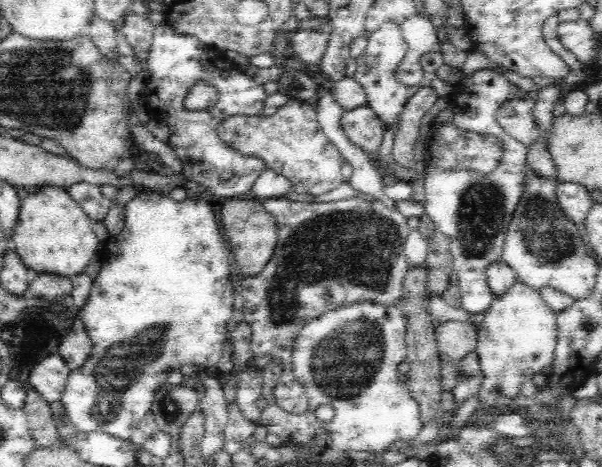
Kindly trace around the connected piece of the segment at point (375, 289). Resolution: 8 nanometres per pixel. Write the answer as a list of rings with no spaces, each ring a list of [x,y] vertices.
[[[300,197],[260,200],[276,219],[278,242],[271,261],[261,273],[246,276],[241,284],[245,306],[241,310],[245,323],[251,327],[252,357],[281,360],[282,374],[273,389],[277,405],[291,414],[307,411],[307,397],[292,370],[292,351],[295,338],[310,321],[329,311],[351,307],[357,303],[372,303],[385,307],[396,306],[402,297],[403,282],[408,272],[404,247],[409,237],[408,217],[398,209],[389,210],[381,200],[351,198],[329,202],[310,202]]]

